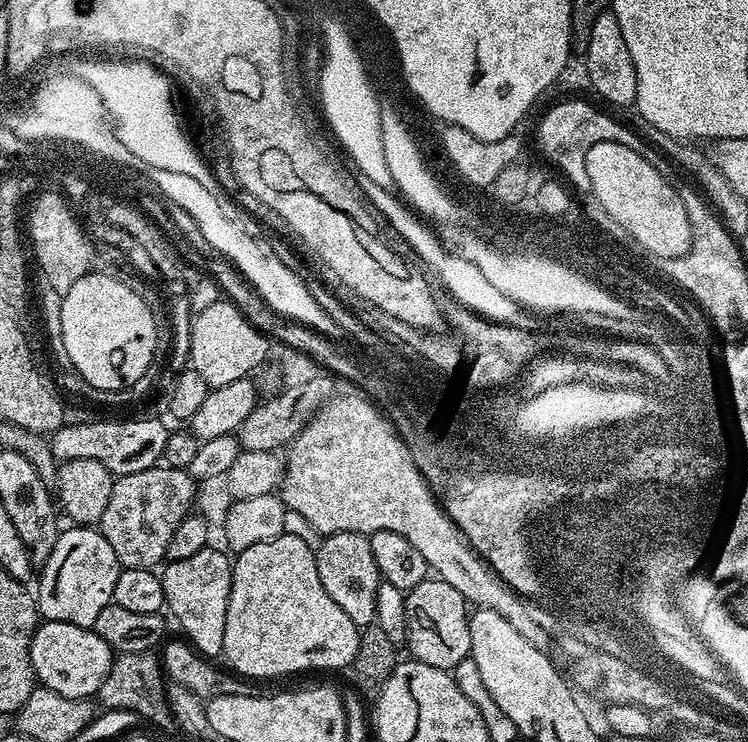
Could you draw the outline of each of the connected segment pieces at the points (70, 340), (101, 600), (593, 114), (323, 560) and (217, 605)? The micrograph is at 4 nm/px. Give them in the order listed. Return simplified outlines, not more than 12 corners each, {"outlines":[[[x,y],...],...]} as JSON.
{"outlines":[[[92,272],[62,302],[76,371],[123,391],[155,354],[131,283]],[[92,526],[61,531],[34,588],[44,620],[95,629],[118,554]],[[564,100],[538,122],[542,148],[618,142],[668,174],[673,161],[643,135],[584,100]],[[363,532],[315,549],[318,578],[350,622],[376,619],[378,562]],[[215,546],[165,563],[167,611],[201,656],[224,651],[232,560]]]}

